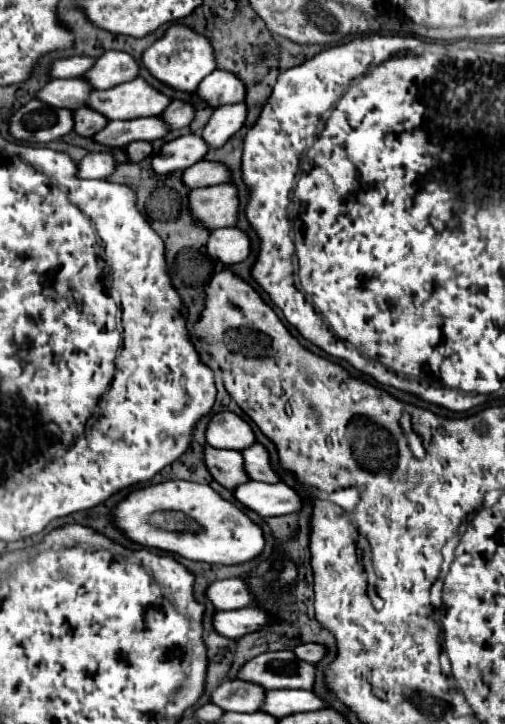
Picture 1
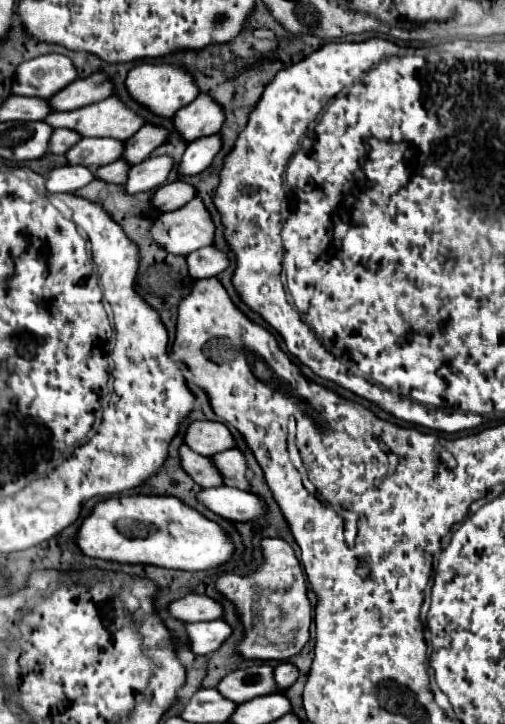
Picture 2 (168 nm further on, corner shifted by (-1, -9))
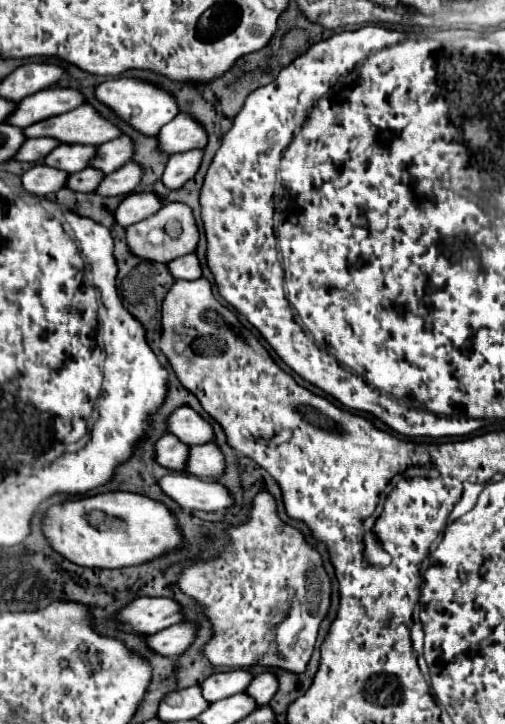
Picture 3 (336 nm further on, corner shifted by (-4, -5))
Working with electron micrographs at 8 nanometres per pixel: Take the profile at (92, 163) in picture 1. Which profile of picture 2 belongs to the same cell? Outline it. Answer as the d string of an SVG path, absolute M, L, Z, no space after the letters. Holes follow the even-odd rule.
M60 166L52 168L46 174L46 190L48 192L74 192L86 184L90 184L92 170L84 166Z

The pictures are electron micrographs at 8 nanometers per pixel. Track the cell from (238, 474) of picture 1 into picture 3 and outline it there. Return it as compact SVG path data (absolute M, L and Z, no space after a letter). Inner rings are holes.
M165 434L157 444L155 444L155 460L171 470L183 472L189 460L189 446L183 444L177 436Z

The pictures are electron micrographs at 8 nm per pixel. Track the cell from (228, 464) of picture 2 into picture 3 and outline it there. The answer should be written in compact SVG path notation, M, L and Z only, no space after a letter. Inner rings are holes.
M215 442L203 444L203 446L191 446L191 466L187 466L187 472L199 478L209 476L223 476L227 470L225 456L221 448Z

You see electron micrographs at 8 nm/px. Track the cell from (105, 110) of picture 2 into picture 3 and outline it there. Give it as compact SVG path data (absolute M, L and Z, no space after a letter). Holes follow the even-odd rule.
M83 104L71 112L59 114L55 118L47 118L43 122L35 122L25 128L27 138L51 136L63 144L105 144L121 136L121 128L101 116L95 106Z

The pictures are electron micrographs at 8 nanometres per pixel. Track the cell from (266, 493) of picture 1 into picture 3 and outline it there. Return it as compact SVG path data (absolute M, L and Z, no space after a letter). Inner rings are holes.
M167 474L159 480L159 484L167 496L189 510L217 512L235 504L227 486L221 482L209 482L189 474Z

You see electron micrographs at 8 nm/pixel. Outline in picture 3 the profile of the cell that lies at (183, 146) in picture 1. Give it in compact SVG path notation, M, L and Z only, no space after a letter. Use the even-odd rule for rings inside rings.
M131 160L121 170L107 174L99 184L97 192L103 196L127 196L135 190L135 186L139 186L143 176L145 176L145 168Z

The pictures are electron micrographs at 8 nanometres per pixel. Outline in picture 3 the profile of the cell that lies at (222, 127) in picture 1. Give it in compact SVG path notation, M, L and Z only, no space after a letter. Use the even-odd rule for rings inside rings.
M201 148L187 150L183 154L173 154L167 162L167 168L163 174L163 184L167 188L181 188L187 180L191 180L195 176L195 172L201 166L201 160L203 160Z

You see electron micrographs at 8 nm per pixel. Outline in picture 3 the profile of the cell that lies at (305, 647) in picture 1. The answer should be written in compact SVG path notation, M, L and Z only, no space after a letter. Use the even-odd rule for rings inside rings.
M265 670L251 682L251 686L247 688L247 694L251 694L263 706L263 704L269 704L269 700L275 696L277 688L279 688L277 676L273 672Z

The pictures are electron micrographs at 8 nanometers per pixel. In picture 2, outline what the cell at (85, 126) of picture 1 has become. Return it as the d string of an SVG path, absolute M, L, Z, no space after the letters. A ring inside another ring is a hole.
M54 130L52 140L48 142L48 154L64 154L68 148L72 148L80 140L80 134L72 130Z

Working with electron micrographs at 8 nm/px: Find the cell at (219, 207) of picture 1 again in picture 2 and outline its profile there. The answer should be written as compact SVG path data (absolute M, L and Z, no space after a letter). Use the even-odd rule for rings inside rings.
M192 198L182 208L158 216L150 228L150 234L152 240L170 254L188 256L198 248L212 246L214 224L202 200Z

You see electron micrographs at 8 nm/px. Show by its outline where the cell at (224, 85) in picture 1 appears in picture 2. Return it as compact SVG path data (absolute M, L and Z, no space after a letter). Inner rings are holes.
M200 94L188 106L174 116L174 130L184 142L194 142L204 136L212 136L220 130L224 112L208 94Z

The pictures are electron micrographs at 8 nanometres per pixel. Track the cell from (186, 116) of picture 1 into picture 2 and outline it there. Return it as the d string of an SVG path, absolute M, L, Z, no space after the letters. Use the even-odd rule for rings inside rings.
M144 124L132 138L128 138L128 142L124 142L124 162L128 162L130 166L140 164L144 158L150 156L150 152L166 142L168 132L160 126L152 126L152 124Z

